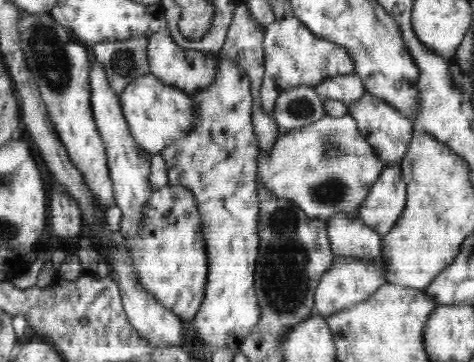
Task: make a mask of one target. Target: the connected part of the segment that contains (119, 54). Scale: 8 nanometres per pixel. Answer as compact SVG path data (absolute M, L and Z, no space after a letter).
M133 37L123 41L97 42L90 49L94 59L104 67L108 82L118 98L132 80L151 72L148 44L149 40L144 37Z

